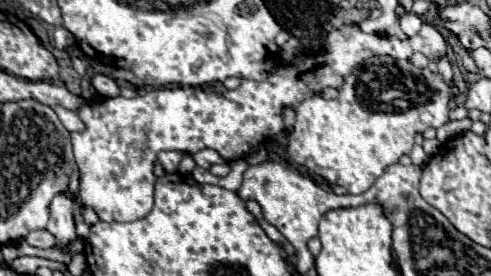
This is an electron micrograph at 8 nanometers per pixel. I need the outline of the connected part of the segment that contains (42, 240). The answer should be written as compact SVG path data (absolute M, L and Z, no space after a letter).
M41 229L41 231L31 231L31 233L25 237L25 241L27 241L31 247L39 247L39 249L49 249L49 247L55 245L53 235L51 235L49 231L45 231L45 229Z

